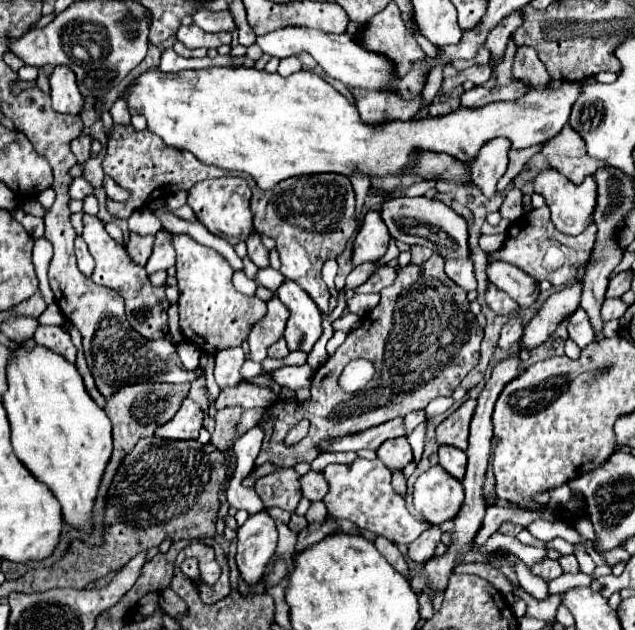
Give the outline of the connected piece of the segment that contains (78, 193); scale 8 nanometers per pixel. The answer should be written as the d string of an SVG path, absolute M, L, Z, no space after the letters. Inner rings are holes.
M74 178L72 180L72 184L70 184L70 196L72 198L84 200L90 194L94 194L94 188L92 188L92 184L86 178Z

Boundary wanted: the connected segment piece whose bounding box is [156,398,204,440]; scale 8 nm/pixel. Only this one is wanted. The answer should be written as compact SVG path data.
M186 398L178 414L166 426L160 426L156 430L156 436L164 440L196 440L202 428L202 420L204 412L200 410L200 406L190 398Z

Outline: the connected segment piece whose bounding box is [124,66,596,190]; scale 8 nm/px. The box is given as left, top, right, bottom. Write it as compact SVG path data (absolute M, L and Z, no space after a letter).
M212 66L212 68L206 68L206 70L182 70L178 74L164 74L160 72L158 68L150 68L148 72L140 74L124 92L124 98L130 106L130 112L140 112L146 116L148 120L148 130L158 134L168 146L172 148L180 148L180 150L188 150L192 152L198 160L206 162L206 164L214 164L218 168L224 168L224 170L238 170L238 172L244 172L244 174L250 174L256 184L262 188L262 190L270 190L272 186L276 186L278 182L286 180L286 178L292 178L292 176L306 176L306 174L324 174L324 172L334 172L334 174L344 174L344 176L352 176L354 172L362 172L366 176L378 176L378 178L384 178L388 174L394 174L394 176L402 176L406 174L408 170L414 168L412 164L412 154L414 152L444 152L444 154L450 154L452 158L456 160L462 160L462 162L472 162L478 154L478 150L494 140L494 138L508 138L510 140L510 148L530 148L530 146L536 146L536 144L544 144L548 140L552 140L556 134L560 134L560 130L564 128L564 124L568 122L570 118L570 110L572 110L572 104L576 102L578 98L578 90L582 84L594 84L596 80L594 78L588 78L588 80L582 80L582 82L564 82L558 90L550 88L550 90L532 90L530 94L514 100L514 102L492 102L492 104L486 104L482 108L458 108L450 114L444 114L444 116L436 116L436 118L416 118L416 120L388 120L388 122L382 122L382 124L366 124L362 122L356 106L346 98L342 96L334 86L330 86L328 82L324 82L318 74L314 72L296 72L288 78L282 78L280 74L268 74L264 70L254 70L254 68L224 68L224 66Z

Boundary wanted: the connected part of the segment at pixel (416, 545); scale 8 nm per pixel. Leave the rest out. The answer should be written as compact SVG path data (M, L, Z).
M432 526L430 530L426 530L426 534L422 534L420 538L416 538L414 542L408 544L408 560L416 562L416 564L424 564L430 560L430 556L434 556L434 548L440 542L442 532L438 530L438 526Z

